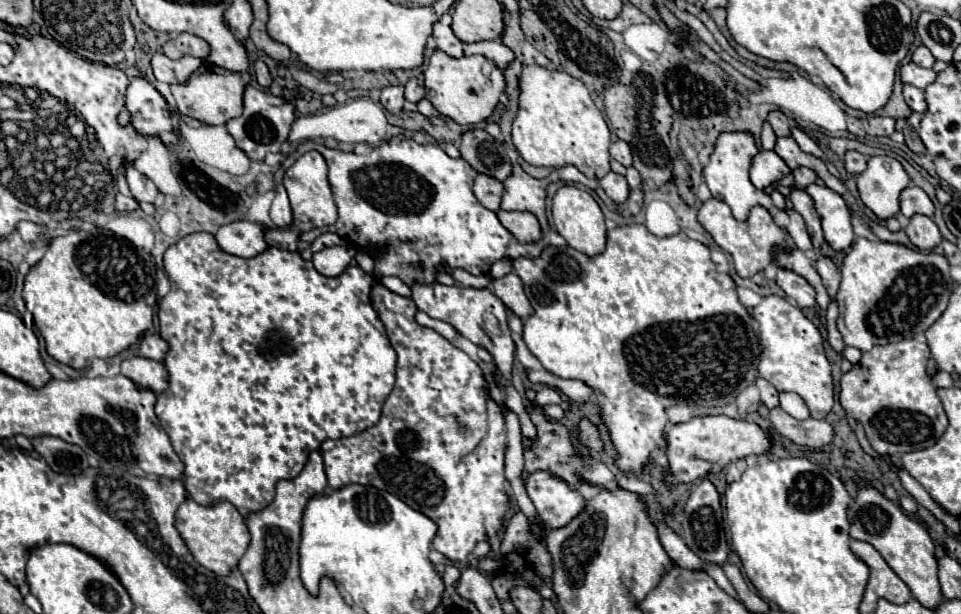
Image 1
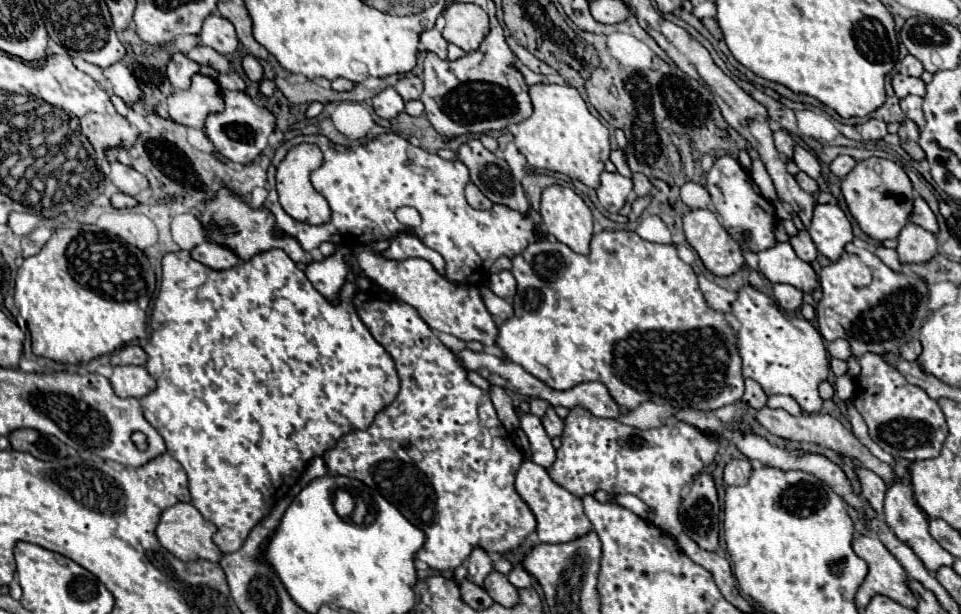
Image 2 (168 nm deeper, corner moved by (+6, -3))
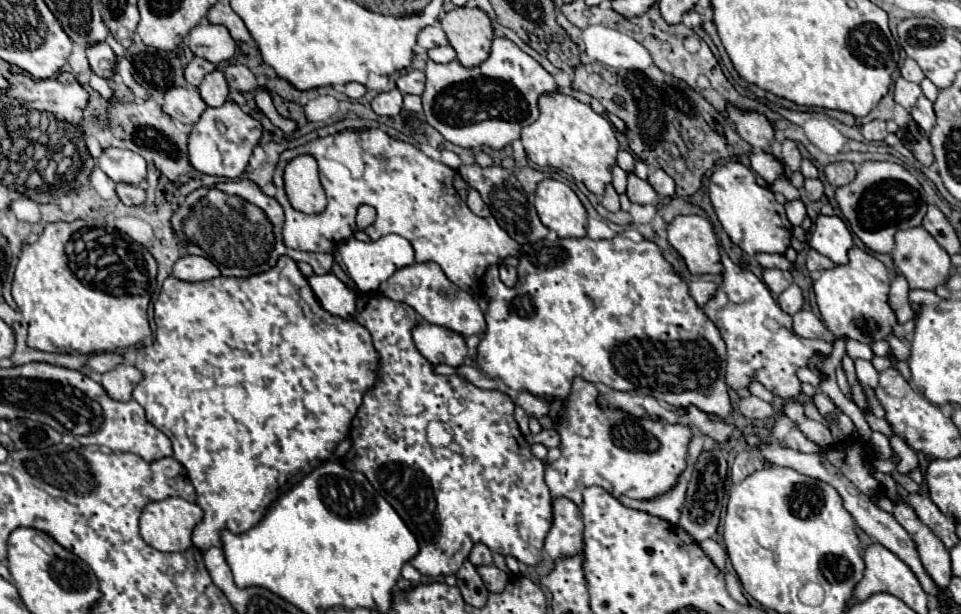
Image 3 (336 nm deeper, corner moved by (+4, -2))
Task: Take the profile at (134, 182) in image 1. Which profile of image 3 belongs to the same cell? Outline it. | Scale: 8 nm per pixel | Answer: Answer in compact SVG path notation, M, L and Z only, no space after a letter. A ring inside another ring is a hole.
M104 149L98 157L98 167L116 183L122 181L138 185L146 177L146 161L130 149Z

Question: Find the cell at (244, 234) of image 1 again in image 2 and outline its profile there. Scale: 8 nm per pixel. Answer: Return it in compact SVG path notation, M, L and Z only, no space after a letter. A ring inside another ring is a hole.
M216 242L198 244L192 250L192 258L200 260L202 264L208 264L210 268L216 268L216 270L226 270L226 268L232 268L240 262L236 252L232 252L230 248L226 248L222 244L216 244Z

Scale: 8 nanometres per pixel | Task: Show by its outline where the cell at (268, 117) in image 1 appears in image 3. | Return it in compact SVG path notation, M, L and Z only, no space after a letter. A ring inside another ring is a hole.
M228 99L218 109L208 107L202 113L200 121L192 125L192 133L188 135L188 161L196 171L204 175L236 179L246 171L252 149L258 145L260 137L262 125L250 115L246 115L234 101Z

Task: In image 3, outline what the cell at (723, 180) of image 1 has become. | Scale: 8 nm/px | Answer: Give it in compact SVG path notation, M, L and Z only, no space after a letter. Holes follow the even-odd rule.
M738 161L718 167L710 177L708 193L722 229L744 253L786 253L792 239L792 225L784 213L784 205L776 201L770 189L760 187L754 181L754 173L748 167Z

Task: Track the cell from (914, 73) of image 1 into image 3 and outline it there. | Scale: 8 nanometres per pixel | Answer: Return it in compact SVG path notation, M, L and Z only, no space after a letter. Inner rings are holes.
M898 77L898 79L896 79L894 101L896 101L898 105L902 105L908 113L912 111L914 103L916 103L916 99L918 99L920 95L922 95L922 89L920 89L920 85L918 85L918 83L910 83L910 81L902 79L902 77Z

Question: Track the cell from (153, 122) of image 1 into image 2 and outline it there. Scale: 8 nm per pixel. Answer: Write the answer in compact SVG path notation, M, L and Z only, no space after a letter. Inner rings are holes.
M116 62L110 68L106 68L104 74L112 82L112 92L120 96L128 106L134 106L144 98L134 74L122 62Z

